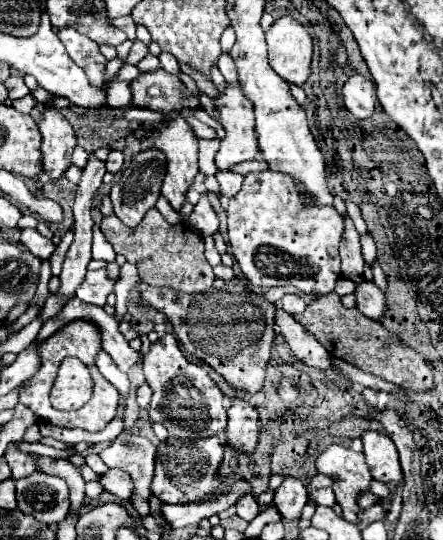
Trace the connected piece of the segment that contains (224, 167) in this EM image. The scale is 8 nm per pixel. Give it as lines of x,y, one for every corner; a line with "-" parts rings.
227,84
227,90
215,100
215,106
221,112
221,122
225,126
225,138
221,142
221,148
215,156
215,164
219,172
229,172
233,166
247,162
247,160
257,160
259,156
259,146
257,146
257,136
255,136
255,112
253,112
253,102
243,94
239,84

